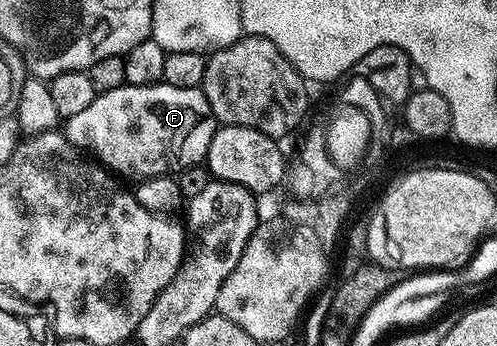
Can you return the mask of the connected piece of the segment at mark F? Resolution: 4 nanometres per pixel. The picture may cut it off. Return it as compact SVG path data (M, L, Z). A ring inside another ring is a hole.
M160 81L156 86L126 84L111 92L98 94L84 112L64 119L63 133L65 139L74 148L81 152L88 152L114 175L122 179L133 177L133 179L142 179L157 178L161 174L176 176L182 170L202 165L211 148L211 140L215 136L218 125L217 119L211 112L211 104L207 104L207 96L201 89L171 88L166 82Z

